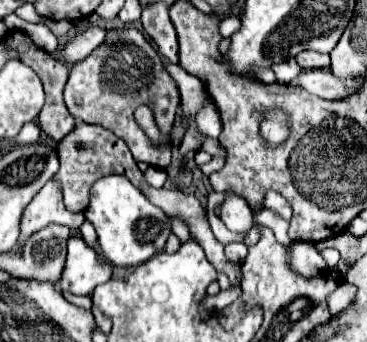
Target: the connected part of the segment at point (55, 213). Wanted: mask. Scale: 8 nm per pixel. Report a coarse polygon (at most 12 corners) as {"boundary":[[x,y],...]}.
{"boundary":[[49,180],[25,208],[19,240],[45,224],[77,230],[85,216],[69,212]]}

